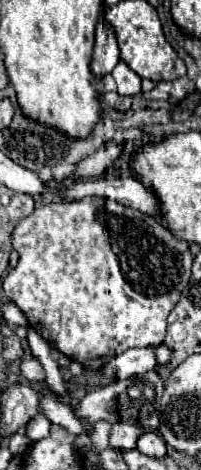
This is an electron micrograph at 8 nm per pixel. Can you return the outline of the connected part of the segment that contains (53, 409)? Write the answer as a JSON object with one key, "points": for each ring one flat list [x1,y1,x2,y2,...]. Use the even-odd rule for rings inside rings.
{"points":[[43,389,43,391,41,391,39,411,41,411,41,415,45,415,51,423,61,425,61,427,65,427,67,431,71,431,71,433,75,433,75,435,83,433,83,425,81,425,81,421,73,415,71,407,65,405,65,403,61,403,61,401,57,401,57,399,51,395,49,389]]}

